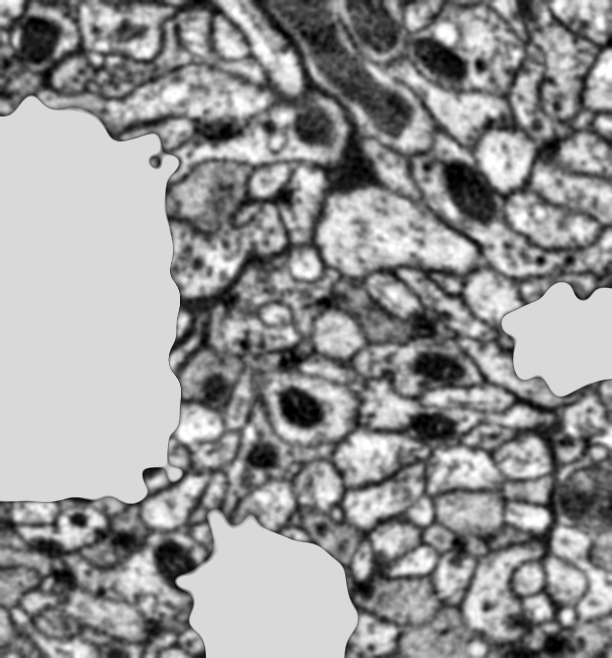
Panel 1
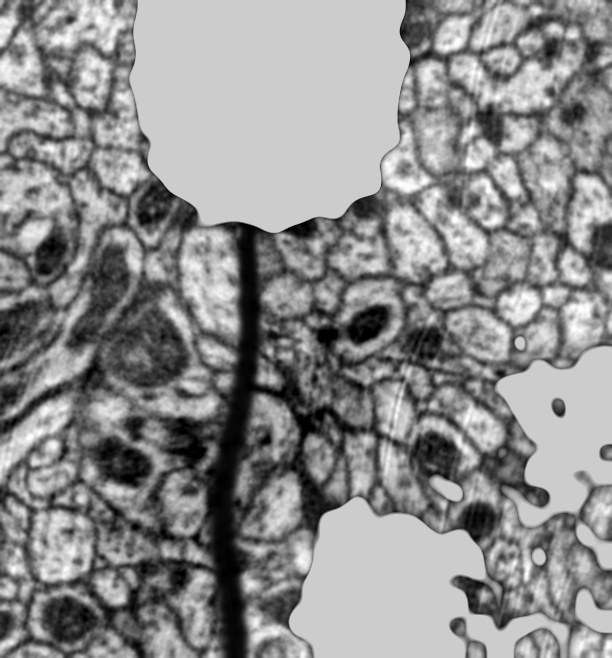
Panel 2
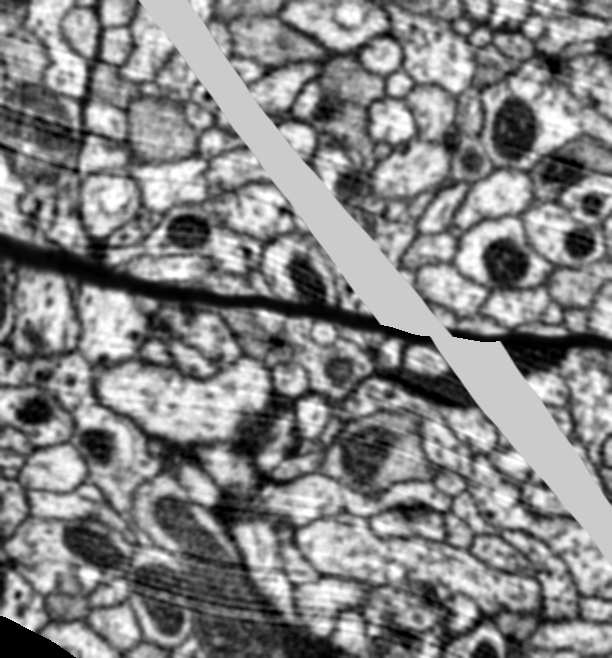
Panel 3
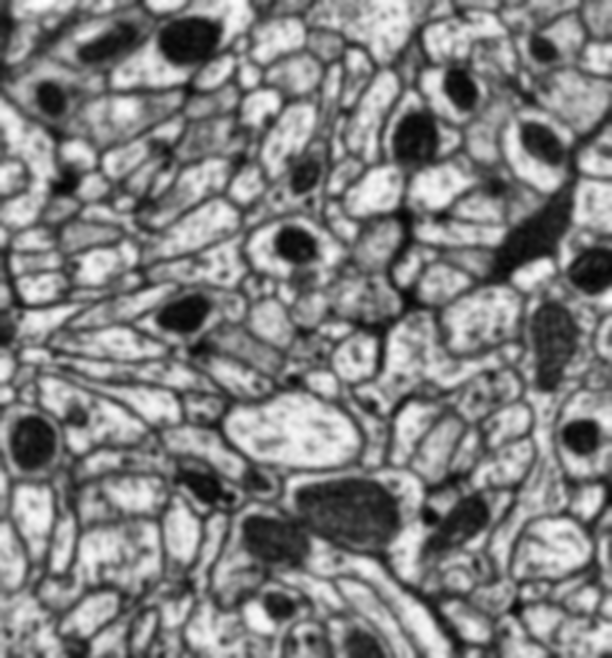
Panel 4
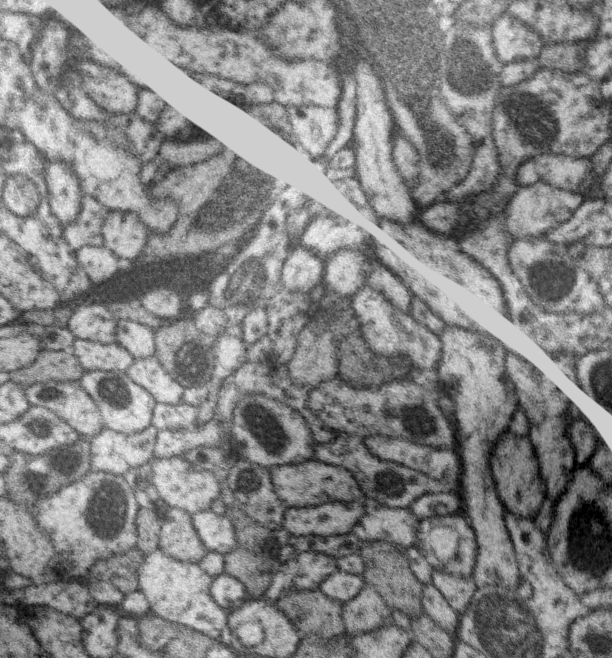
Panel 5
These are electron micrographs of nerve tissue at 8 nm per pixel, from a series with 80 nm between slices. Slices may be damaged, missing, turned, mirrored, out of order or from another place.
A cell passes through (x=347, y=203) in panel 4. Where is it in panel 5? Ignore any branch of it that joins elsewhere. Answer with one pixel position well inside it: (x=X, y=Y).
(x=148, y=374)

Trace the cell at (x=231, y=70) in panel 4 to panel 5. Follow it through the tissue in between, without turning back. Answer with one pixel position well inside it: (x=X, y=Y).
(x=227, y=591)

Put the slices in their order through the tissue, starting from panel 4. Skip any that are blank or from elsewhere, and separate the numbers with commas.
4, 2, 1, 3, 5

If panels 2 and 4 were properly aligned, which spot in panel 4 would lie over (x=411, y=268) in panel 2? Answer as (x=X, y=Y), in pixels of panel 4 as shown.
(x=223, y=226)

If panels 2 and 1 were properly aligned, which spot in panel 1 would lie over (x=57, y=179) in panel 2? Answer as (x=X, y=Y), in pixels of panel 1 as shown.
(x=499, y=83)

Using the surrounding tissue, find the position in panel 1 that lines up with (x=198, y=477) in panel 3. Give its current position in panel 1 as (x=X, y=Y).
(x=370, y=154)

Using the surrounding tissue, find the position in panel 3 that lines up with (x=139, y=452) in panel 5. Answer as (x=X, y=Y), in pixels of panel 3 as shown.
(x=475, y=198)

